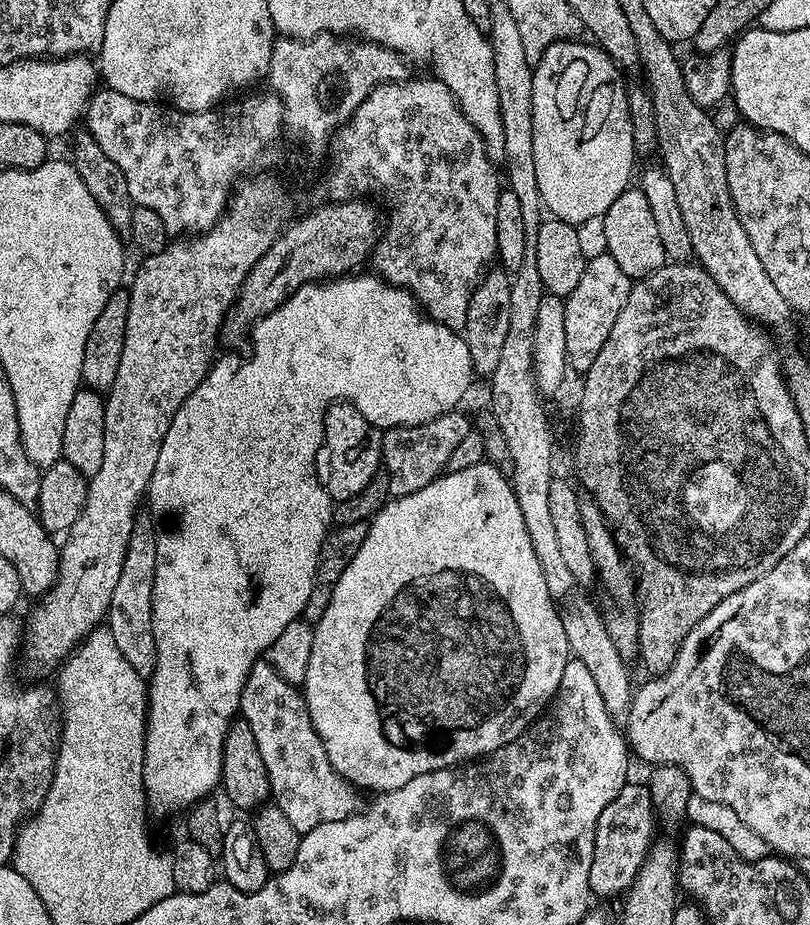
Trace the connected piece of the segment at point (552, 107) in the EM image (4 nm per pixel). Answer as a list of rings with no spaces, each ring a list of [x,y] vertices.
[[[573,38],[570,40],[559,40],[550,45],[546,54],[536,63],[532,69],[532,81],[534,82],[534,174],[538,174],[538,190],[540,191],[540,203],[545,209],[548,208],[553,217],[565,220],[568,224],[583,226],[587,220],[599,221],[605,212],[610,210],[614,202],[625,189],[629,187],[628,179],[632,176],[632,167],[636,164],[638,153],[634,146],[634,134],[630,126],[630,114],[626,106],[626,80],[623,80],[622,69],[603,48],[595,43],[583,44],[583,39]]]

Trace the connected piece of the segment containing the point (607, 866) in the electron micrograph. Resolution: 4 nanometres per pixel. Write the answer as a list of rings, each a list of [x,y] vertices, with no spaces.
[[[643,783],[625,784],[618,798],[614,798],[614,802],[610,802],[606,810],[602,810],[598,826],[594,830],[594,862],[590,862],[590,890],[593,897],[619,897],[627,893],[646,854],[652,849],[657,835],[656,824],[658,825],[658,817],[648,787]]]

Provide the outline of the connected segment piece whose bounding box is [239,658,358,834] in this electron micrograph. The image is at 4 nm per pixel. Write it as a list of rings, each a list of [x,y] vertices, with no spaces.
[[[267,659],[257,660],[250,670],[246,686],[242,686],[239,715],[254,730],[262,762],[266,762],[271,799],[286,814],[294,830],[303,834],[327,820],[357,815],[357,789],[330,766],[326,746],[322,746],[322,738],[318,738],[318,730],[310,722],[303,691],[282,679]]]

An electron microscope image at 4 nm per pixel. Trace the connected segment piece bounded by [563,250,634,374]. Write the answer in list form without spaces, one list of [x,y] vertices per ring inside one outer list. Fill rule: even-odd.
[[[600,250],[597,256],[587,257],[582,279],[569,296],[563,297],[564,321],[566,322],[566,354],[568,366],[573,373],[583,374],[594,366],[594,358],[602,351],[606,338],[610,338],[610,329],[618,319],[626,298],[630,298],[634,280],[628,277],[615,262],[607,250]]]

